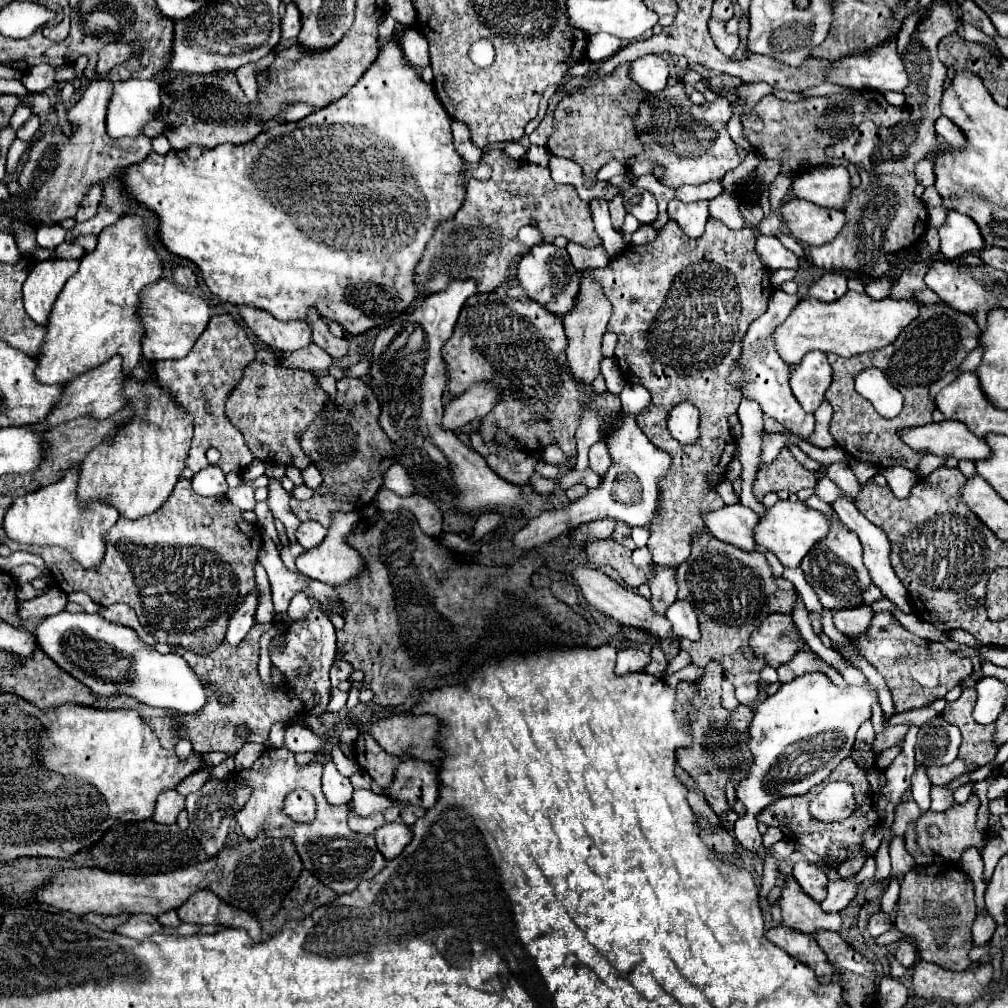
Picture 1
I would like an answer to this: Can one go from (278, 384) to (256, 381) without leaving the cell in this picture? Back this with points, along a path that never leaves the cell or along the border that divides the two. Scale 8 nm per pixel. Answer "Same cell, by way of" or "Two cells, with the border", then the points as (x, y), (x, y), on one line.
Same cell, by way of (267, 380)

